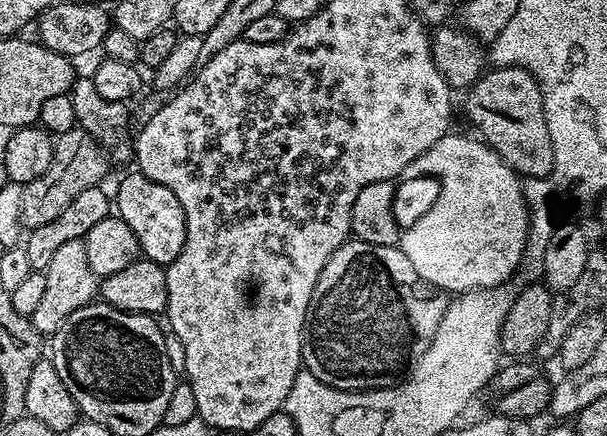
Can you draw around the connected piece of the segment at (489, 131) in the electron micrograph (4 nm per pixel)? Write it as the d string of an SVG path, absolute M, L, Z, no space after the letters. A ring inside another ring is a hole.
M524 67L484 70L472 87L466 88L467 119L487 146L492 147L520 177L542 179L551 174L553 141L545 121L541 89Z

